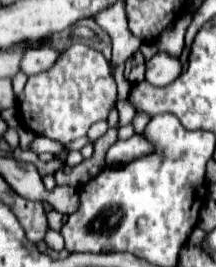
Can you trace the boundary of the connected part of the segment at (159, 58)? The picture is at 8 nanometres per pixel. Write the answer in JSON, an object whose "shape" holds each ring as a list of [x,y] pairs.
{"shape":[[[158,52],[146,62],[146,80],[150,84],[170,84],[182,72],[180,60],[168,56],[166,52]]]}

